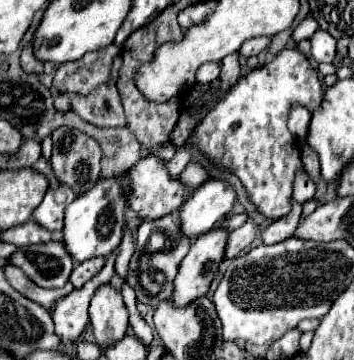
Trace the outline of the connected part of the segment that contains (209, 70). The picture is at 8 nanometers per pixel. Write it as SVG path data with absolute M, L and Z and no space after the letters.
M216 61L216 63L204 63L198 69L196 79L198 79L198 83L212 83L218 77L218 73L220 73L220 61Z

